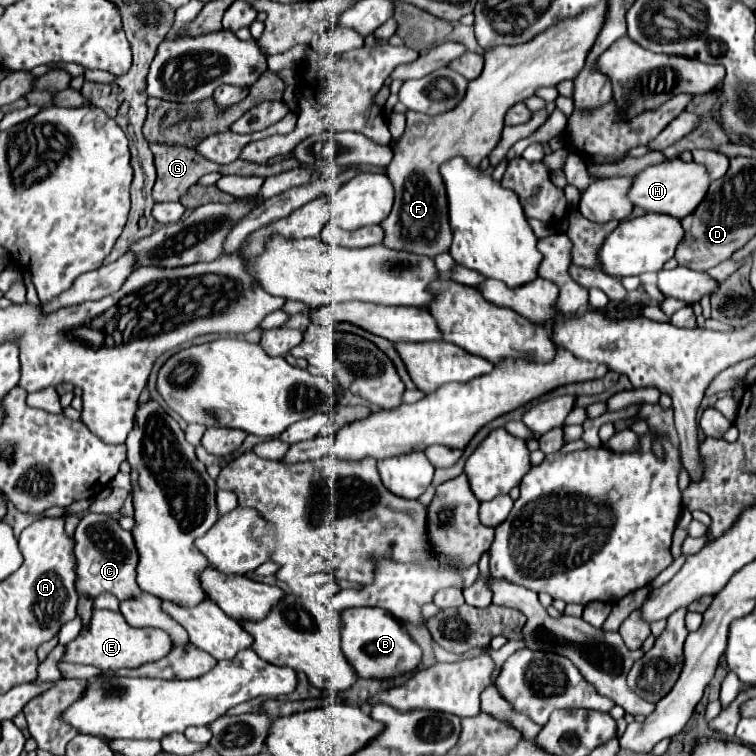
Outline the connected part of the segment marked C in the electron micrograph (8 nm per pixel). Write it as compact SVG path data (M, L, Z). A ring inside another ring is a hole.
M87 512L77 530L75 530L75 556L77 556L77 594L89 594L91 598L109 592L117 596L117 600L131 600L131 596L139 596L141 588L137 586L135 572L139 564L139 552L135 548L133 534L123 530L121 524L111 518L111 514L95 514Z

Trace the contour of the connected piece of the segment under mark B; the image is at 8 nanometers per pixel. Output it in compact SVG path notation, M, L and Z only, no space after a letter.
M349 608L341 614L341 646L343 654L347 656L349 664L355 668L355 672L361 678L375 678L375 680L389 680L399 678L411 670L415 670L421 662L421 646L409 636L405 626L395 620L389 612L383 612L381 608Z

